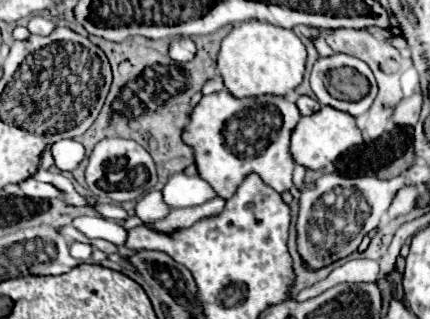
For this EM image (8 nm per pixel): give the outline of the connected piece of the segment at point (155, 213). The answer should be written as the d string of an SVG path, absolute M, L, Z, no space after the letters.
M154 192L146 194L144 198L138 200L136 204L136 216L146 220L146 222L156 222L166 218L170 212L170 206L162 200L162 196L156 196Z

